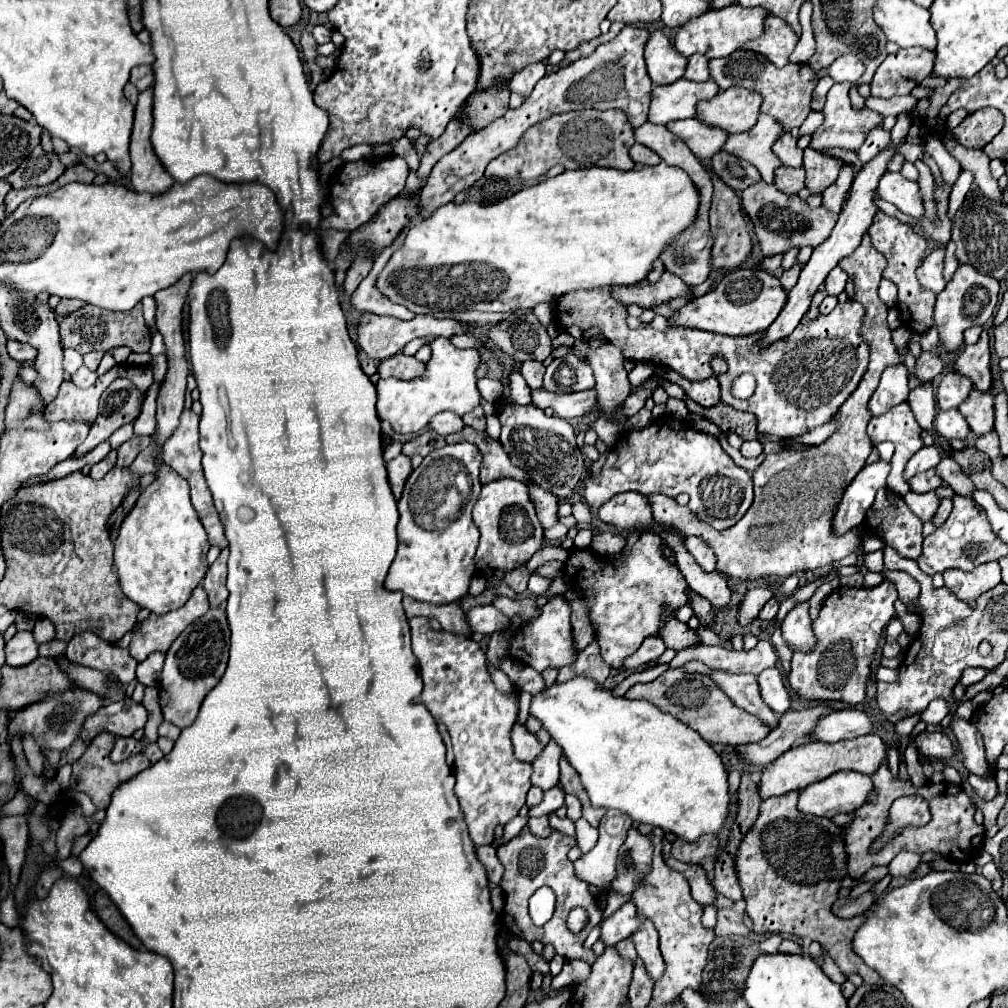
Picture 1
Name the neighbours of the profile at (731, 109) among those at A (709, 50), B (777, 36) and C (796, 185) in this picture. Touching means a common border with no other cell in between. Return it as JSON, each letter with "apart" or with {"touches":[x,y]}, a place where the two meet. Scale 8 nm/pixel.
{"A":"apart","B":"apart","C":"apart"}

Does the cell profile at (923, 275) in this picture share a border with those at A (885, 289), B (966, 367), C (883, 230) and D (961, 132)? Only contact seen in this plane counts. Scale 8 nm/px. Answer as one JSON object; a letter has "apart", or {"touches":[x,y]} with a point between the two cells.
{"A":"apart","B":"apart","C":{"touches":[918,279]},"D":"apart"}

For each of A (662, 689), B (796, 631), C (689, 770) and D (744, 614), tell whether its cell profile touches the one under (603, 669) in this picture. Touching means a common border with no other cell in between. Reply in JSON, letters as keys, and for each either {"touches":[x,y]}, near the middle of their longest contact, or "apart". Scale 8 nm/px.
{"A":"apart","B":"apart","C":{"touches":[581,675]},"D":"apart"}

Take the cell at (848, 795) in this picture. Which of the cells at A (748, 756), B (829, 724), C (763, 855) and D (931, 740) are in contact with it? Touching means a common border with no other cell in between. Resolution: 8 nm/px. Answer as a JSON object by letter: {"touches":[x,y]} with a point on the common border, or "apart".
{"A":"apart","B":"apart","C":{"touches":[808,814]},"D":"apart"}

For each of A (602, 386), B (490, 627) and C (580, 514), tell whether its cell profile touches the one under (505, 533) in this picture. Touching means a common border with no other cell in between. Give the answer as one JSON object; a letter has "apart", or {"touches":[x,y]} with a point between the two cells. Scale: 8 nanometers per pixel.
{"A":"apart","B":{"touches":[478,605]},"C":"apart"}

